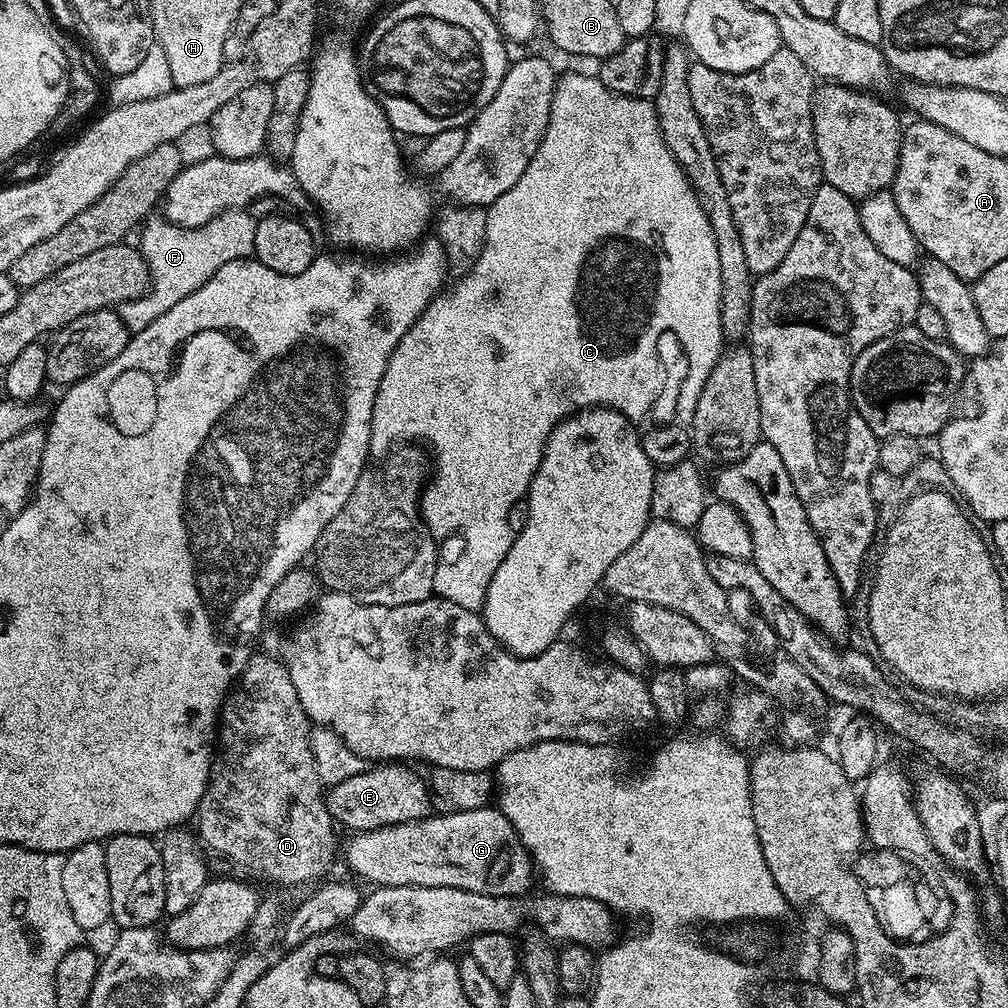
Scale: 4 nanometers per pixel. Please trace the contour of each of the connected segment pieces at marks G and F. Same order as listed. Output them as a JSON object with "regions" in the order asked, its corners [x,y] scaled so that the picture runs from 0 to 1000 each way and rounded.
{"regions":[[[[481,800],[470,804],[438,805],[438,810],[426,808],[419,813],[408,813],[402,817],[388,817],[375,823],[354,825],[345,838],[340,838],[339,853],[353,869],[366,873],[366,878],[386,881],[387,879],[423,879],[424,881],[453,881],[466,883],[483,889],[519,890],[530,873],[530,854],[520,842],[516,828],[508,816],[496,807],[495,801]]],[[[237,206],[220,210],[195,226],[181,226],[163,216],[148,217],[138,231],[137,245],[147,265],[149,285],[143,293],[136,294],[134,298],[125,298],[117,306],[128,330],[140,329],[149,323],[149,319],[153,319],[153,315],[165,312],[169,304],[185,296],[185,292],[192,292],[192,288],[208,280],[208,276],[212,276],[212,272],[216,272],[224,260],[249,255],[252,251],[253,227],[254,219],[249,212]]]]}

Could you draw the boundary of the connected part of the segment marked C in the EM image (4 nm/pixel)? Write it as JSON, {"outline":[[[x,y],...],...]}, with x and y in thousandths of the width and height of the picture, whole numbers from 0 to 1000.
{"outline":[[[563,71],[560,75],[559,72],[552,81],[542,133],[526,165],[522,165],[518,177],[514,177],[514,181],[510,181],[510,185],[506,185],[498,196],[483,203],[482,209],[482,240],[468,269],[457,277],[459,279],[445,294],[437,292],[425,301],[399,339],[395,339],[391,351],[387,351],[387,359],[379,371],[379,377],[375,379],[375,389],[371,395],[365,443],[366,449],[376,454],[384,453],[391,442],[402,438],[416,438],[427,445],[431,467],[417,493],[417,511],[421,513],[421,521],[433,536],[433,568],[429,586],[467,607],[479,604],[480,584],[486,581],[490,567],[506,546],[510,535],[503,518],[506,504],[523,493],[526,478],[538,458],[540,440],[550,423],[554,423],[563,413],[588,403],[612,405],[624,417],[635,419],[650,403],[659,380],[666,375],[670,365],[679,369],[678,416],[686,419],[692,403],[692,393],[696,391],[696,383],[700,383],[700,375],[704,375],[704,367],[708,367],[720,341],[714,311],[712,240],[708,240],[708,228],[688,192],[687,183],[657,137],[648,100],[607,91],[597,85],[590,74],[578,75],[575,71]]]}

